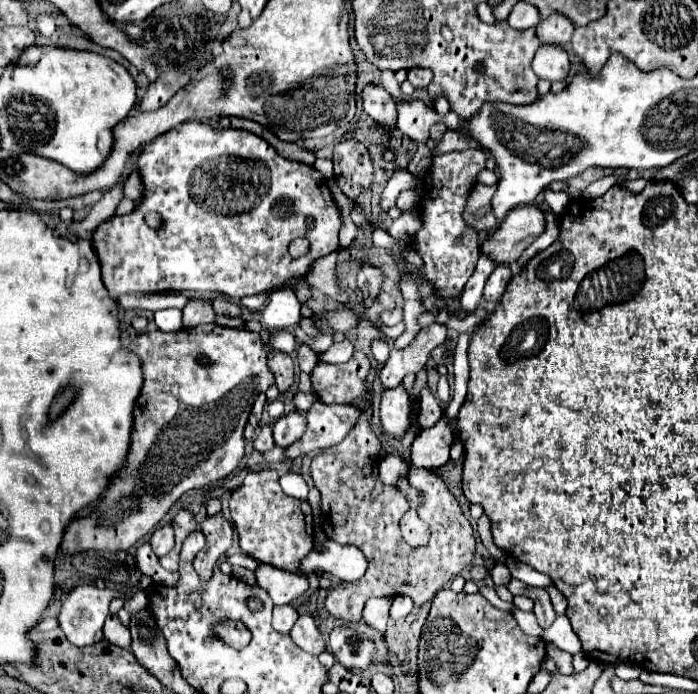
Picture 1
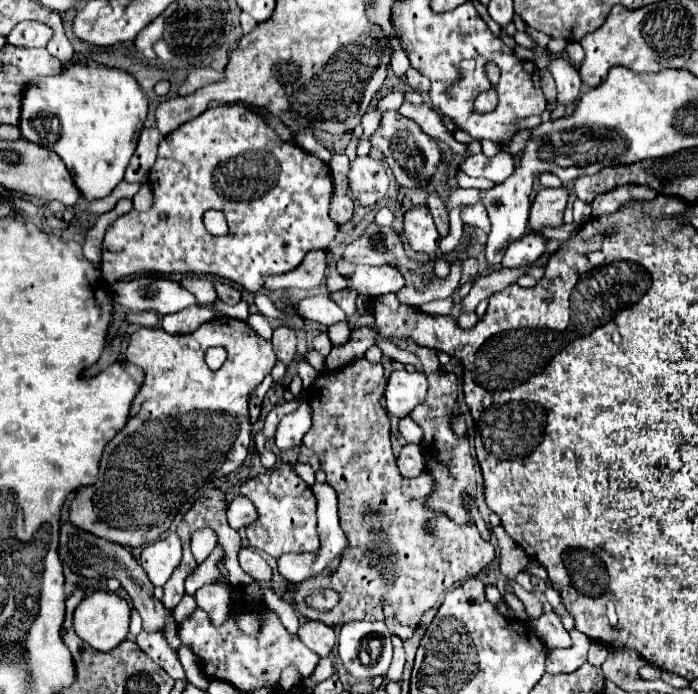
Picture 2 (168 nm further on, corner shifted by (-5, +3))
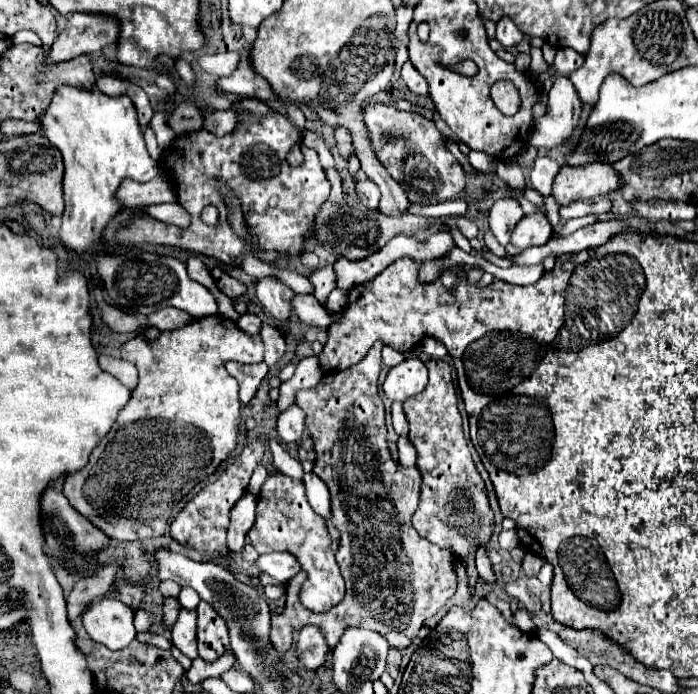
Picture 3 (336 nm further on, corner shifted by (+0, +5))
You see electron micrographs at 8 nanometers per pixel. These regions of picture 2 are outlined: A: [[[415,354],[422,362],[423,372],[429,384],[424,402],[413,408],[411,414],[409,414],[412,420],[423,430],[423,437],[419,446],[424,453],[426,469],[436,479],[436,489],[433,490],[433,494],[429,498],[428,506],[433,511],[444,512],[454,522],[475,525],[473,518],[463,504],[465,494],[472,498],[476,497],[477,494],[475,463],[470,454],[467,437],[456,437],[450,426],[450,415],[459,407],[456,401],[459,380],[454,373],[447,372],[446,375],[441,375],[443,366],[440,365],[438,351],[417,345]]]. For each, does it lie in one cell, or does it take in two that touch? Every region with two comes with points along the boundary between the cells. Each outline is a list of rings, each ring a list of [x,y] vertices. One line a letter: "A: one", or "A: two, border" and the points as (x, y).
A: one

